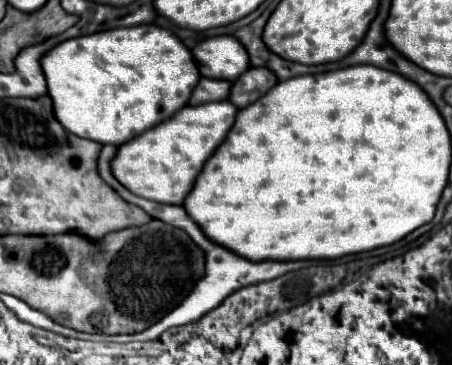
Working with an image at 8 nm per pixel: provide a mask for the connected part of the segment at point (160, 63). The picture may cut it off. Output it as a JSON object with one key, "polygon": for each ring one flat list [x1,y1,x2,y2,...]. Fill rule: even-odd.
{"polygon":[[158,25,118,27,62,41,42,57,40,65,48,83,48,95,52,95,54,115,60,125,76,137,116,147,182,109,200,79,190,51,172,31]]}

